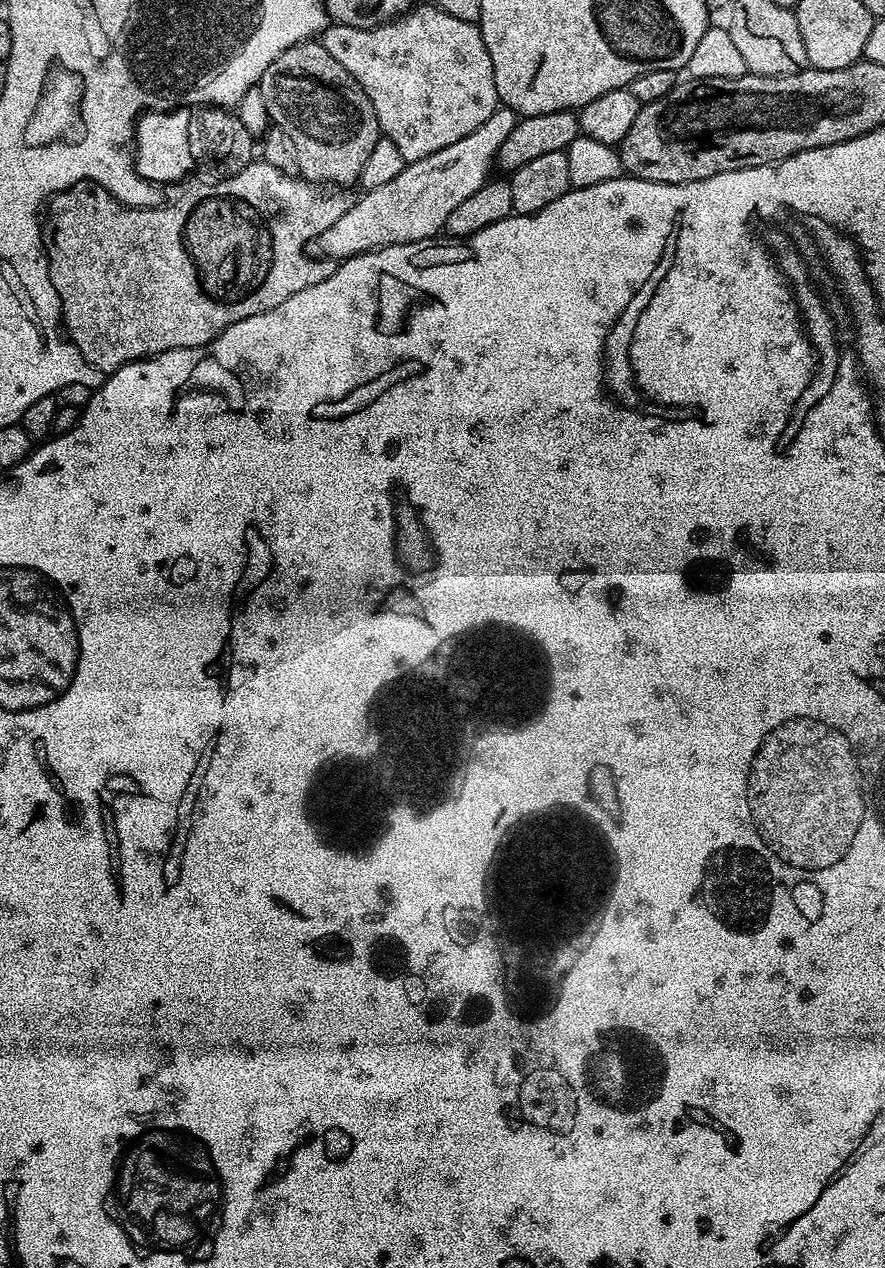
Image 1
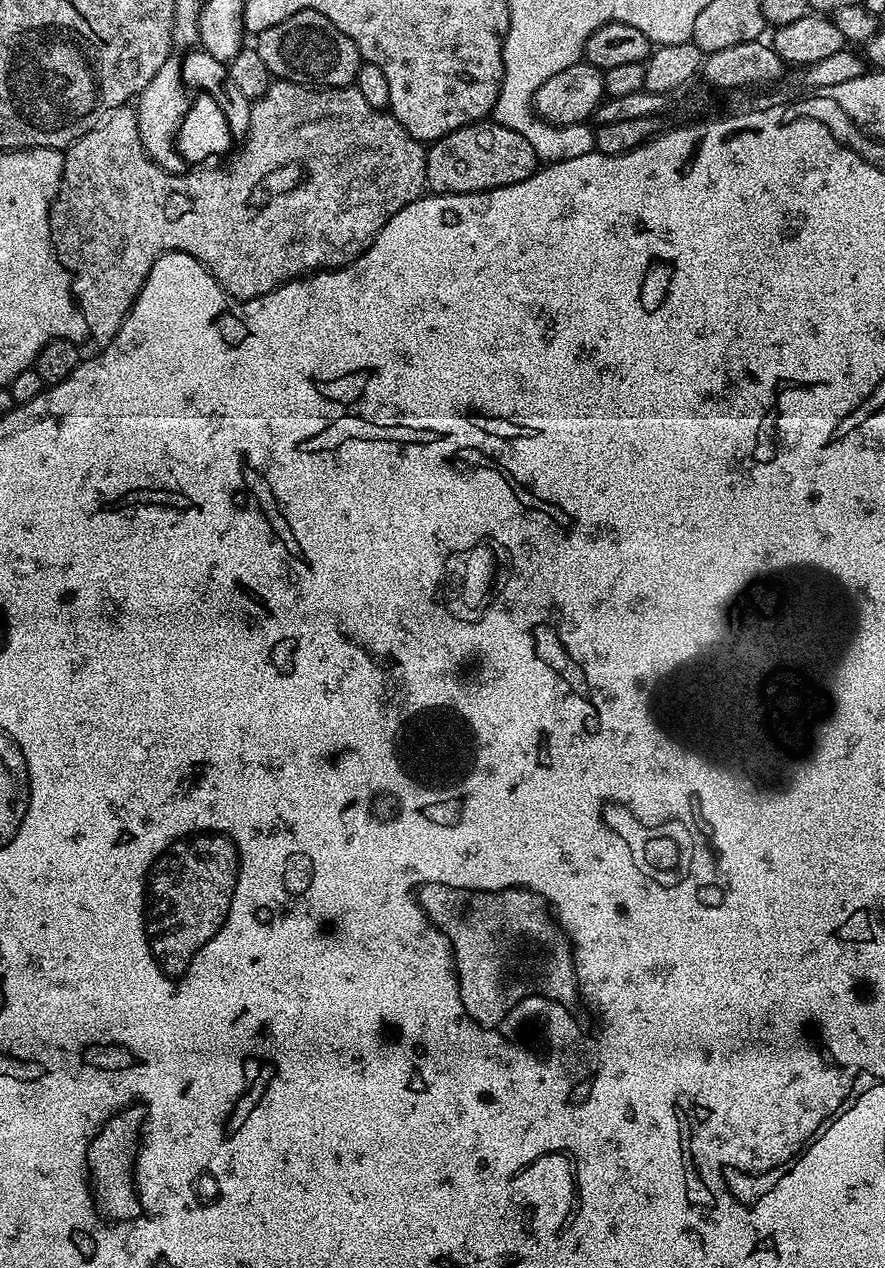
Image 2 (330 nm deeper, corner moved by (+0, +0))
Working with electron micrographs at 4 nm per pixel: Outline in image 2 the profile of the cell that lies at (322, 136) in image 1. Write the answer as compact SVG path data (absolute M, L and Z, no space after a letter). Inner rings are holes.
M309 8L259 33L255 37L254 47L258 54L262 54L262 62L266 62L275 79L300 82L307 78L325 88L355 85L362 63L361 54L354 42L346 38L346 34L342 34L342 30L338 30L334 22L326 18L326 14L318 14Z

